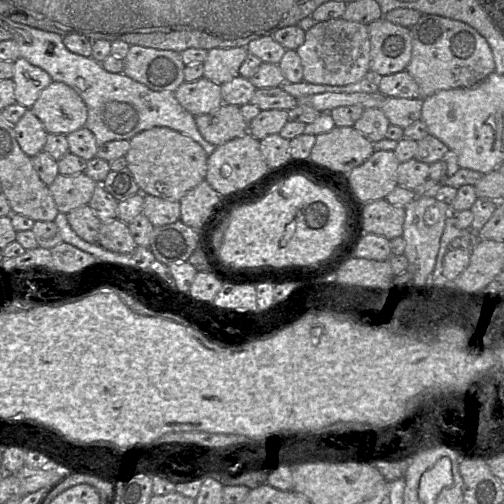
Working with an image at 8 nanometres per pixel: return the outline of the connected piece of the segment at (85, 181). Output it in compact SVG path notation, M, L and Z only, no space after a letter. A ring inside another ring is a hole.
M59 173L49 185L58 211L65 214L88 205L96 187L97 182L85 173L76 175Z

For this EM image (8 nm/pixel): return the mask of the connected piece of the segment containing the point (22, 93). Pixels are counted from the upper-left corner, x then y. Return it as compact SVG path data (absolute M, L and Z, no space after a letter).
M22 57L14 62L14 95L16 103L30 109L41 91L53 80L43 69L34 66Z

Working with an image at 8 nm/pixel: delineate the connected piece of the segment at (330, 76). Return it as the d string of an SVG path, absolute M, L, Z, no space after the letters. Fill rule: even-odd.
M335 18L316 22L305 31L305 40L296 50L303 67L303 81L316 85L348 85L370 72L368 25Z

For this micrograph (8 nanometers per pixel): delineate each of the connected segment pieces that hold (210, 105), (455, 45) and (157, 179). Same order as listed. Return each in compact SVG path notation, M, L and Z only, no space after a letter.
M204 77L193 82L184 81L174 94L183 108L194 116L214 111L223 104L221 84Z
M428 14L421 15L410 31L412 56L405 70L417 83L422 100L439 91L474 86L495 71L488 42L466 23Z
M153 127L133 136L129 142L130 148L124 157L142 194L180 201L205 179L208 155L188 136L169 127Z

